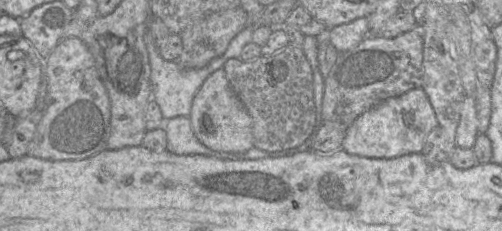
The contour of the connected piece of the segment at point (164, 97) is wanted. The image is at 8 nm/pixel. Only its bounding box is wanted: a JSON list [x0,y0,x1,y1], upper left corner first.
[145,25,256,119]

